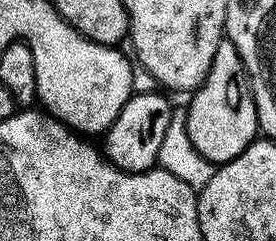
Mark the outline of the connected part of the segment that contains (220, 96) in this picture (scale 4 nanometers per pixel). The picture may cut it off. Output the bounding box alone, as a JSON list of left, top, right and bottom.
[185,40,260,164]

